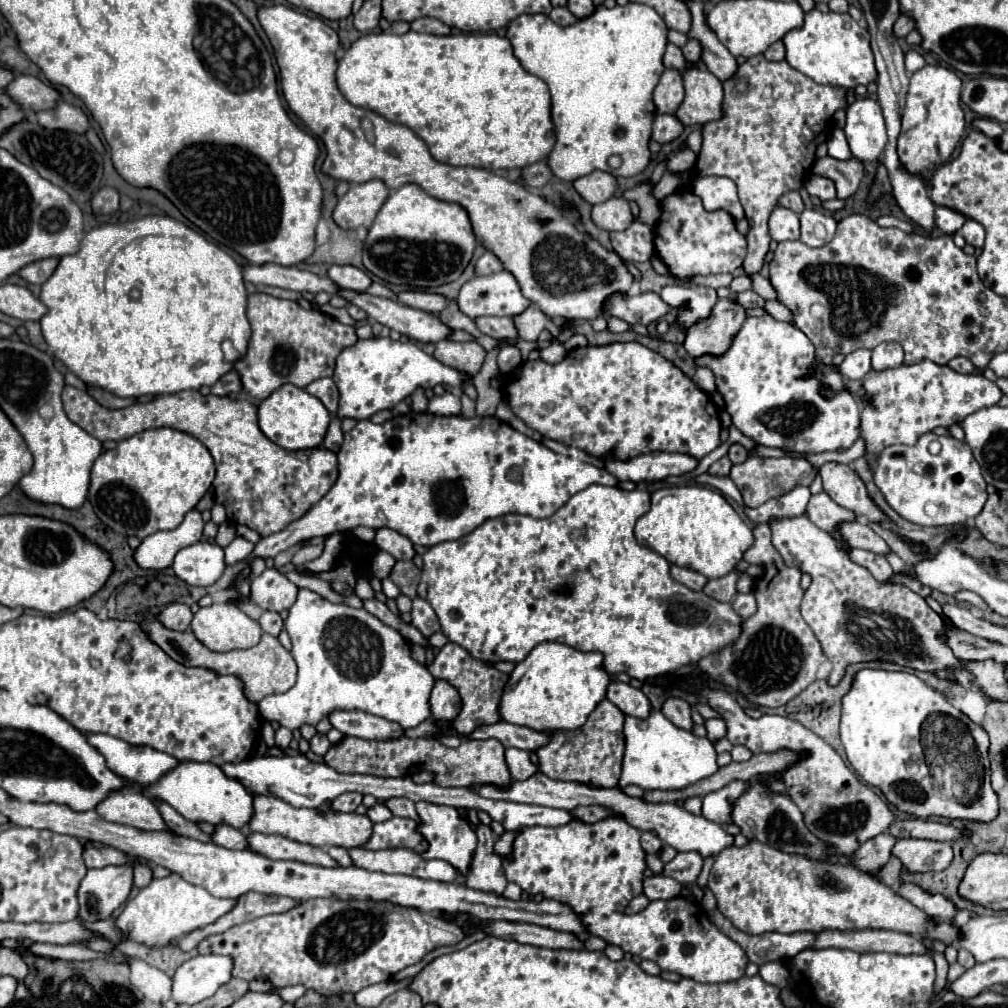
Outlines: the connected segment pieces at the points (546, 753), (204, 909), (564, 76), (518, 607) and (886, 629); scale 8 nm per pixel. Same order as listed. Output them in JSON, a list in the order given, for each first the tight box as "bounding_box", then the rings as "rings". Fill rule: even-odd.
[{"bounding_box":[537,700,625,788],"rings":[[[603,700],[585,722],[585,730],[555,730],[547,732],[549,742],[543,748],[537,748],[539,770],[553,780],[571,780],[571,782],[591,782],[603,788],[615,788],[621,776],[623,760],[623,720],[625,714],[609,700]]]},{"bounding_box":[115,874,237,948],"rings":[[[169,874],[167,878],[153,880],[149,886],[141,888],[139,894],[125,904],[121,916],[115,922],[129,940],[153,948],[163,948],[187,932],[193,932],[195,928],[213,924],[235,904],[237,898],[215,898],[205,888],[185,882],[179,874]]]},{"bounding_box":[507,2,669,182],"rings":[[[629,2],[627,6],[615,6],[615,8],[605,8],[605,6],[601,4],[601,6],[595,8],[595,12],[593,12],[591,16],[587,16],[587,18],[583,18],[583,20],[577,20],[575,24],[569,24],[569,26],[565,26],[565,28],[563,28],[563,26],[557,26],[557,24],[555,24],[549,16],[545,16],[545,14],[521,14],[519,18],[515,18],[515,20],[509,24],[509,28],[507,28],[507,38],[509,38],[511,44],[513,44],[513,50],[515,50],[517,60],[521,62],[521,66],[523,66],[529,74],[541,78],[541,80],[549,86],[549,92],[551,92],[551,100],[553,100],[553,102],[551,102],[551,116],[553,116],[553,124],[555,124],[557,142],[555,142],[553,152],[547,156],[547,162],[549,162],[549,166],[551,166],[551,170],[553,170],[553,174],[555,174],[557,178],[567,180],[567,182],[575,182],[577,178],[587,176],[587,174],[591,174],[593,170],[605,170],[605,172],[609,172],[609,174],[613,174],[613,176],[635,176],[635,174],[643,172],[643,170],[649,166],[649,162],[651,162],[649,138],[651,138],[651,124],[653,124],[653,118],[655,118],[655,104],[653,104],[651,94],[653,94],[653,88],[655,88],[657,82],[659,82],[659,76],[661,76],[663,70],[665,70],[665,66],[663,66],[663,52],[665,52],[665,48],[667,48],[667,44],[669,44],[667,32],[669,32],[667,24],[663,22],[663,18],[661,18],[651,6],[647,6],[647,4],[633,4],[633,2]],[[613,154],[621,156],[621,160],[623,160],[623,164],[621,164],[617,170],[611,170],[609,164],[607,164],[609,156],[613,156]]]},{"bounding_box":[417,486,743,682],"rings":[[[589,486],[581,492],[577,492],[575,496],[571,496],[571,500],[565,506],[561,506],[553,516],[543,518],[543,520],[531,518],[531,516],[521,516],[521,514],[507,514],[507,516],[499,516],[493,520],[485,520],[471,534],[461,536],[459,540],[453,540],[453,542],[435,544],[423,554],[423,568],[421,568],[417,595],[431,602],[431,606],[437,612],[437,618],[441,622],[441,632],[451,642],[463,646],[471,656],[485,660],[485,662],[491,662],[491,664],[505,662],[505,660],[521,662],[541,642],[561,642],[561,644],[567,644],[567,646],[581,650],[581,652],[597,652],[599,650],[605,656],[605,670],[609,674],[627,672],[631,678],[637,678],[641,682],[645,678],[655,678],[655,676],[661,676],[667,672],[675,672],[687,664],[697,664],[709,652],[717,652],[723,646],[735,642],[741,634],[741,620],[743,618],[733,612],[731,604],[717,602],[717,600],[709,598],[707,594],[693,592],[687,586],[673,580],[669,574],[669,562],[663,556],[659,556],[655,550],[637,542],[637,538],[633,534],[633,526],[635,526],[637,518],[649,510],[649,506],[651,506],[651,498],[649,498],[647,490],[627,492],[627,490],[611,488],[611,486]]]},{"bounding_box":[769,516,965,684],"rings":[[[795,516],[795,518],[783,518],[783,520],[769,520],[771,534],[773,534],[773,546],[779,550],[783,560],[789,566],[801,568],[801,572],[811,574],[813,582],[807,588],[803,602],[801,602],[801,614],[805,622],[813,628],[815,636],[819,638],[825,656],[833,662],[833,670],[829,674],[829,684],[837,684],[843,674],[845,666],[855,662],[867,662],[867,660],[889,660],[897,662],[901,666],[909,666],[915,670],[929,670],[937,672],[943,678],[953,680],[953,666],[963,666],[965,662],[957,660],[953,652],[945,646],[945,638],[939,638],[937,634],[945,628],[945,622],[939,614],[935,614],[927,602],[911,592],[907,586],[901,584],[885,584],[877,582],[863,566],[857,566],[849,560],[847,552],[841,550],[839,542],[811,524],[807,516]]]}]

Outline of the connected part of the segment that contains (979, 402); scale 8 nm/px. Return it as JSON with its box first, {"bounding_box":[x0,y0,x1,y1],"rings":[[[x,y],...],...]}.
{"bounding_box":[861,360,1003,454],"rings":[[[929,360],[885,372],[871,370],[863,384],[867,396],[871,396],[871,404],[863,404],[861,400],[861,432],[871,454],[879,454],[893,444],[915,444],[921,434],[937,426],[959,424],[971,412],[993,406],[1003,396],[997,384],[979,372],[959,374],[949,366],[937,366]]]}

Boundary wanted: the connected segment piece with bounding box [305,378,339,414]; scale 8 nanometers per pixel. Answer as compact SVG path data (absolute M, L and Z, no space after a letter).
M319 378L315 382L311 382L307 388L305 388L309 394L317 396L325 408L335 414L337 412L337 404L339 404L339 392L337 392L337 386L331 378Z

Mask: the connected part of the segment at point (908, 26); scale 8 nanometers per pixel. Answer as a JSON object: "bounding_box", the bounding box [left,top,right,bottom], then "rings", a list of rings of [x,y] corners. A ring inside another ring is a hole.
{"bounding_box":[893,14,915,38],"rings":[[[901,14],[901,16],[897,18],[895,26],[893,26],[893,32],[895,32],[897,38],[901,38],[901,36],[907,36],[913,28],[915,28],[915,20],[909,18],[909,16],[905,16],[905,14]]]}

